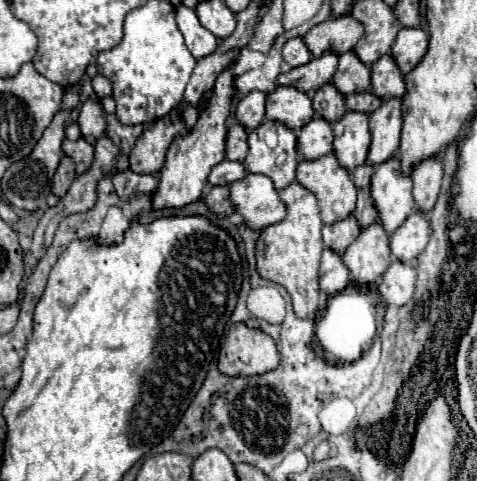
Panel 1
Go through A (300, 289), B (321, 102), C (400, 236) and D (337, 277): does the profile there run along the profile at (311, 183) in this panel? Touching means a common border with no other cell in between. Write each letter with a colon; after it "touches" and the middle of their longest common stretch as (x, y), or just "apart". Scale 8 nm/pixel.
A: touches (315, 199)
B: apart
C: apart
D: apart

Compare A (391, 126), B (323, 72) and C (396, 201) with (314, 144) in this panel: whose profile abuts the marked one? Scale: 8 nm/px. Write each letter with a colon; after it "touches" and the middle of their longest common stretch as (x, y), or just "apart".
A: apart
B: apart
C: apart

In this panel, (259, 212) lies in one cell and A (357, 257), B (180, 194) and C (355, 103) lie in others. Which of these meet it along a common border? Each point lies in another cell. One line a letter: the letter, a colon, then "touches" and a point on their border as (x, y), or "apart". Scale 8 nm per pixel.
A: apart
B: apart
C: apart

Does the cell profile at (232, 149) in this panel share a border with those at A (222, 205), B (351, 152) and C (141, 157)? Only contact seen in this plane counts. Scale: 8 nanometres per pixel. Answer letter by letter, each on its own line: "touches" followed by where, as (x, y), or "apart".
A: apart
B: apart
C: apart

